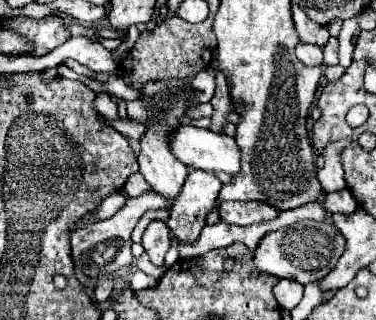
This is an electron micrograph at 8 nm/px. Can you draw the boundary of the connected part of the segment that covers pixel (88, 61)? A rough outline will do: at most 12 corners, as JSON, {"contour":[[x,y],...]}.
{"contour":[[72,37],[48,57],[36,71],[76,59],[90,71],[114,73],[112,55],[98,37]]}

